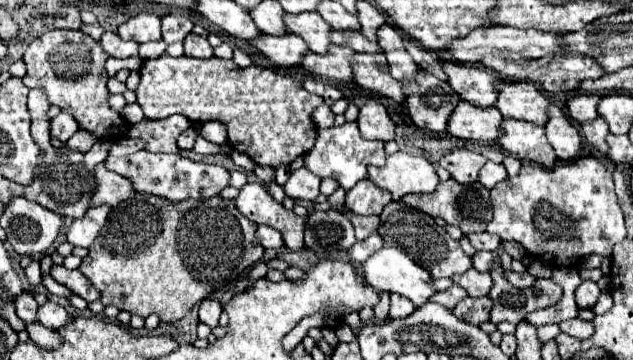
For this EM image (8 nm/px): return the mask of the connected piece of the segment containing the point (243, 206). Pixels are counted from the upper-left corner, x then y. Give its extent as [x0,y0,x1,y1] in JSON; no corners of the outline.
[236,182,306,252]

